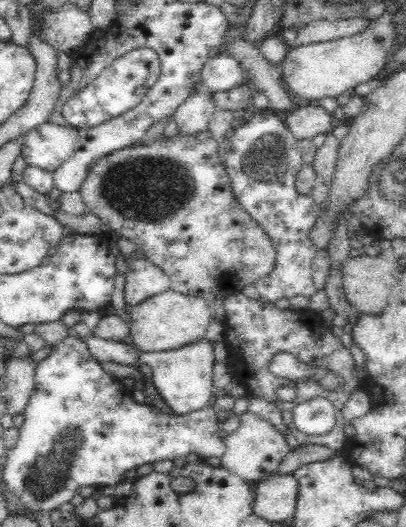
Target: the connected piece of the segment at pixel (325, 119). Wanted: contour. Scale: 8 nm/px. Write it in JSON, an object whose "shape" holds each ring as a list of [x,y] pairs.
{"shape":[[[307,105],[292,108],[282,115],[282,119],[292,135],[298,140],[312,139],[319,134],[326,134],[333,130],[332,114],[324,111],[322,107]]]}

